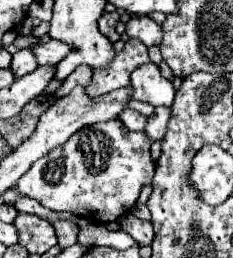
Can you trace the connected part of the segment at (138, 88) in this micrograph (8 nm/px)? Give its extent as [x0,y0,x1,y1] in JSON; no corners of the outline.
[132,62,174,106]

